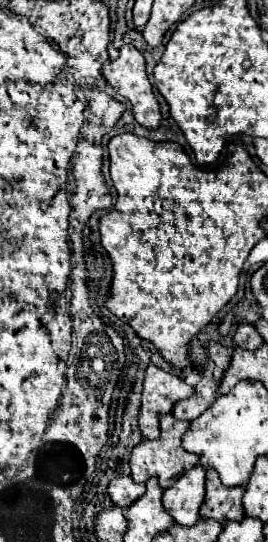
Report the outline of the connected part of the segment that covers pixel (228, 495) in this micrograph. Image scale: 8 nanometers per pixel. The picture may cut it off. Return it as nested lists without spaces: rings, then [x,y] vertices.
[[[215,470],[207,472],[205,476],[205,500],[199,510],[201,520],[213,518],[217,522],[227,522],[227,520],[243,520],[243,486],[235,488],[225,488],[219,478],[215,478]]]

